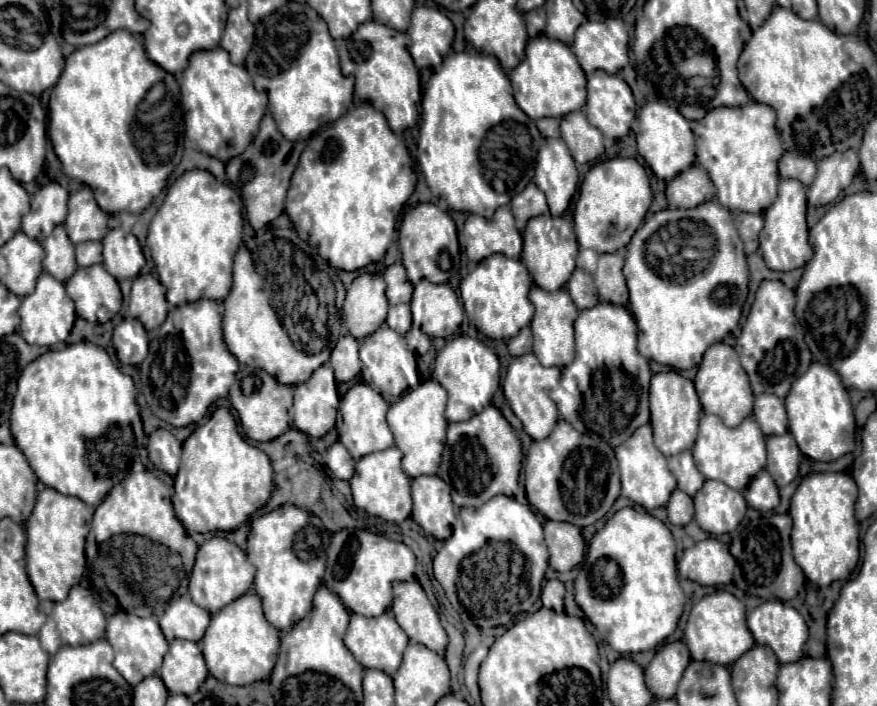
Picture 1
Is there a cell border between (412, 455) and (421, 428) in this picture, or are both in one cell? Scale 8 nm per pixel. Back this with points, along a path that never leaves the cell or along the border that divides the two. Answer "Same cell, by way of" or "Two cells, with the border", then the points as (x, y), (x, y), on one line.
Same cell, by way of (416, 442)

